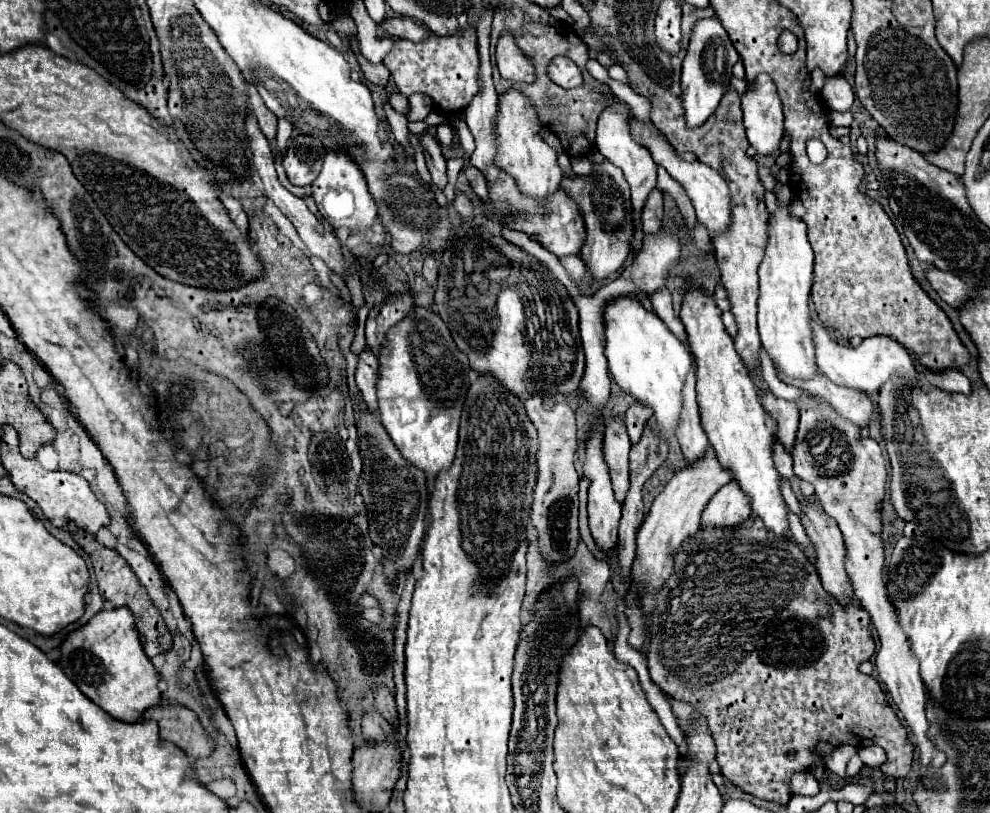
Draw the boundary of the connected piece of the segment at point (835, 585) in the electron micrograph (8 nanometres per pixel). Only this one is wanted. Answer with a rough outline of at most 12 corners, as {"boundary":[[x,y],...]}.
{"boundary":[[816,495],[802,497],[800,521],[816,549],[822,585],[854,599],[838,523]]}

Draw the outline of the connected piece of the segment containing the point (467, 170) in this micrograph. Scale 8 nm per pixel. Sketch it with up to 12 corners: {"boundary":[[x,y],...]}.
{"boundary":[[471,164],[463,166],[478,198],[488,201],[487,182]]}

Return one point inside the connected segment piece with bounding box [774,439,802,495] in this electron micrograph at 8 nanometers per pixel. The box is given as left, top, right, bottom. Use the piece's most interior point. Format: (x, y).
(782, 460)

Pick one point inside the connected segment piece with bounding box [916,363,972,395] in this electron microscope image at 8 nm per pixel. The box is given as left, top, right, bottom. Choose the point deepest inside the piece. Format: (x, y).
(954, 381)

